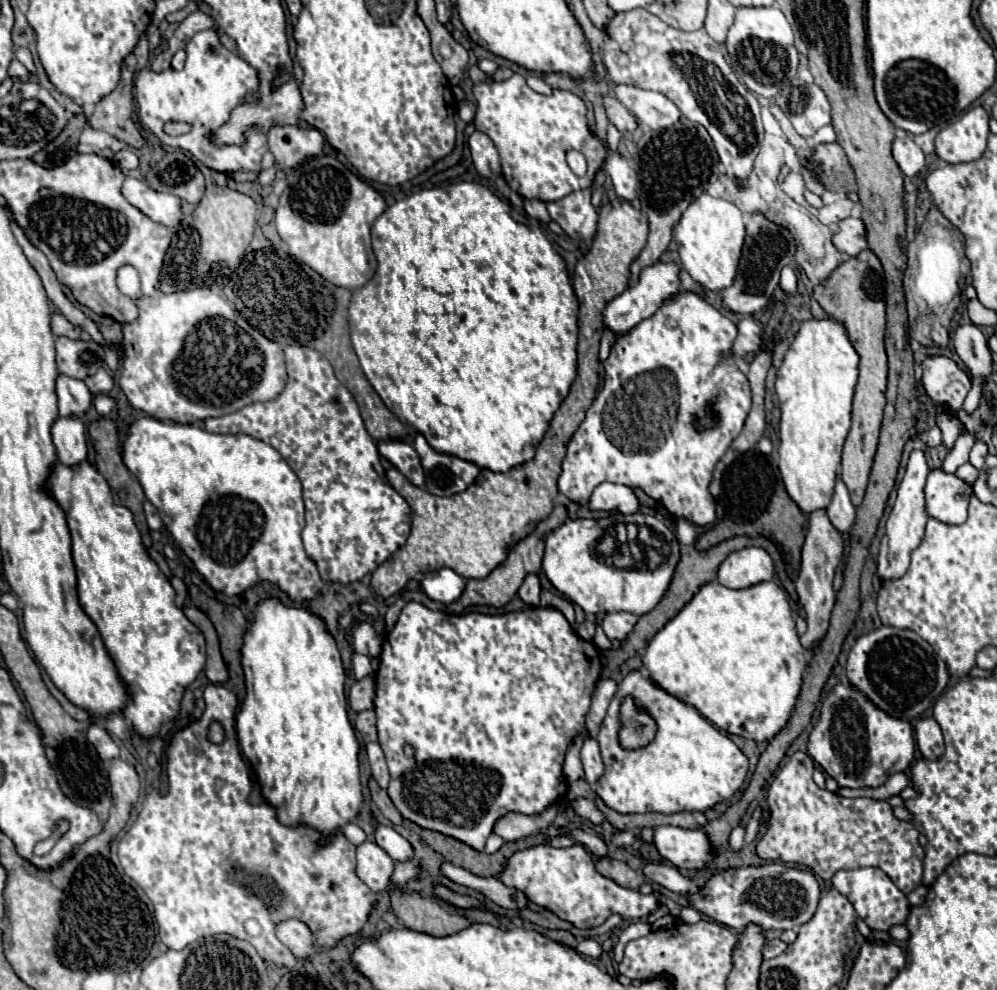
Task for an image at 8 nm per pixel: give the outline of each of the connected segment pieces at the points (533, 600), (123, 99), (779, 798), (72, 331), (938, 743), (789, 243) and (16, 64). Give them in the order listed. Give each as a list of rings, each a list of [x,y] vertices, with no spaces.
[[[536,573],[526,575],[522,587],[518,589],[518,595],[528,605],[540,605],[540,577]]]
[[[128,55],[122,63],[122,79],[118,87],[96,105],[96,111],[90,117],[90,125],[94,129],[114,135],[134,149],[140,149],[144,139],[132,121],[132,77],[136,71],[134,67],[136,57]]]
[[[796,751],[790,761],[780,769],[768,789],[768,807],[770,819],[764,837],[756,845],[756,853],[764,861],[784,861],[784,863],[798,863],[808,867],[816,877],[824,883],[830,883],[832,875],[840,869],[856,869],[856,867],[878,867],[882,869],[894,885],[902,893],[910,893],[922,881],[922,859],[924,849],[918,843],[918,831],[912,823],[900,821],[894,817],[892,807],[884,801],[876,799],[846,799],[830,793],[826,789],[818,789],[812,781],[814,761],[808,753]]]
[[[54,313],[52,315],[52,333],[54,335],[64,335],[70,339],[80,339],[80,329],[74,327],[62,313]]]
[[[926,717],[926,719],[918,721],[914,731],[916,731],[918,749],[926,759],[938,759],[944,753],[942,731],[940,731],[940,727],[938,727],[934,717]]]
[[[752,213],[746,225],[746,243],[742,247],[738,277],[732,287],[722,291],[724,307],[736,313],[744,313],[744,315],[762,313],[768,307],[770,297],[774,295],[780,283],[782,269],[792,263],[794,253],[796,253],[796,243],[794,243],[794,235],[790,235],[790,229],[772,223],[762,213]]]
[[[12,59],[10,67],[8,67],[8,75],[12,79],[28,79],[28,71],[26,71],[26,67],[18,59]]]

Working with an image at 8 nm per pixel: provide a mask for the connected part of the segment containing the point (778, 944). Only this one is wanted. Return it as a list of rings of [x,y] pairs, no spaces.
[[[772,939],[772,941],[768,941],[766,947],[764,947],[764,959],[778,957],[780,953],[786,951],[786,947],[788,947],[788,945],[786,945],[784,941],[780,941],[780,939]]]

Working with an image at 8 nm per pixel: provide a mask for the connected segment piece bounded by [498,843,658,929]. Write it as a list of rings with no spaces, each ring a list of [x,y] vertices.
[[[538,845],[514,853],[508,859],[508,865],[498,875],[498,879],[520,889],[532,903],[546,907],[556,913],[560,919],[570,921],[578,929],[590,929],[602,925],[612,913],[622,915],[624,919],[638,919],[650,915],[658,905],[658,895],[640,895],[634,889],[620,887],[612,879],[602,877],[594,869],[590,853],[582,845],[572,845],[568,849],[554,849],[552,845]]]

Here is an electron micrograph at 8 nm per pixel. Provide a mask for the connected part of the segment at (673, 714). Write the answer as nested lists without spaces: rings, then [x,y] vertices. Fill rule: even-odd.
[[[630,671],[622,679],[600,725],[598,743],[606,771],[594,791],[618,813],[706,811],[730,799],[742,787],[748,771],[746,755],[728,735],[712,727],[694,707],[656,687],[646,671]],[[626,695],[634,695],[636,703],[646,707],[658,723],[656,739],[640,751],[624,751],[618,745],[618,707]]]

